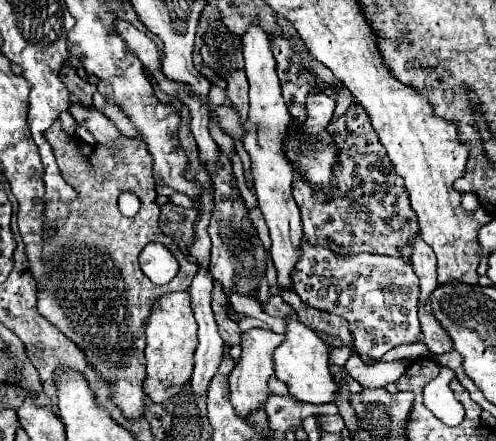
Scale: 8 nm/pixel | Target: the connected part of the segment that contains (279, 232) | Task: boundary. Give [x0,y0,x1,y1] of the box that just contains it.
[243,25,301,289]

